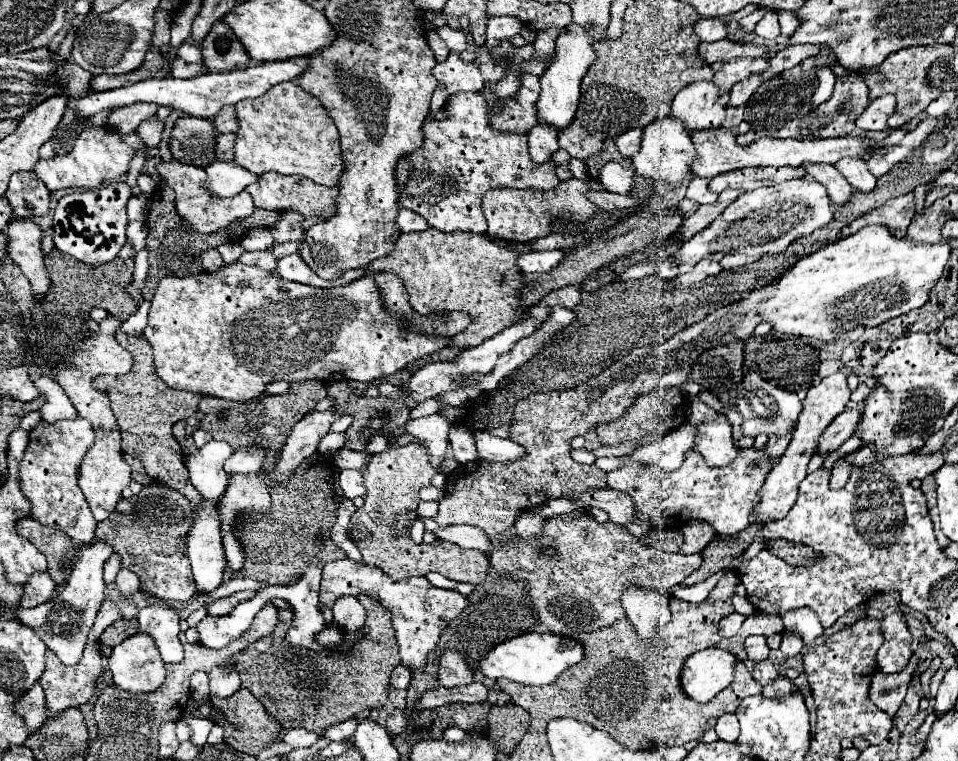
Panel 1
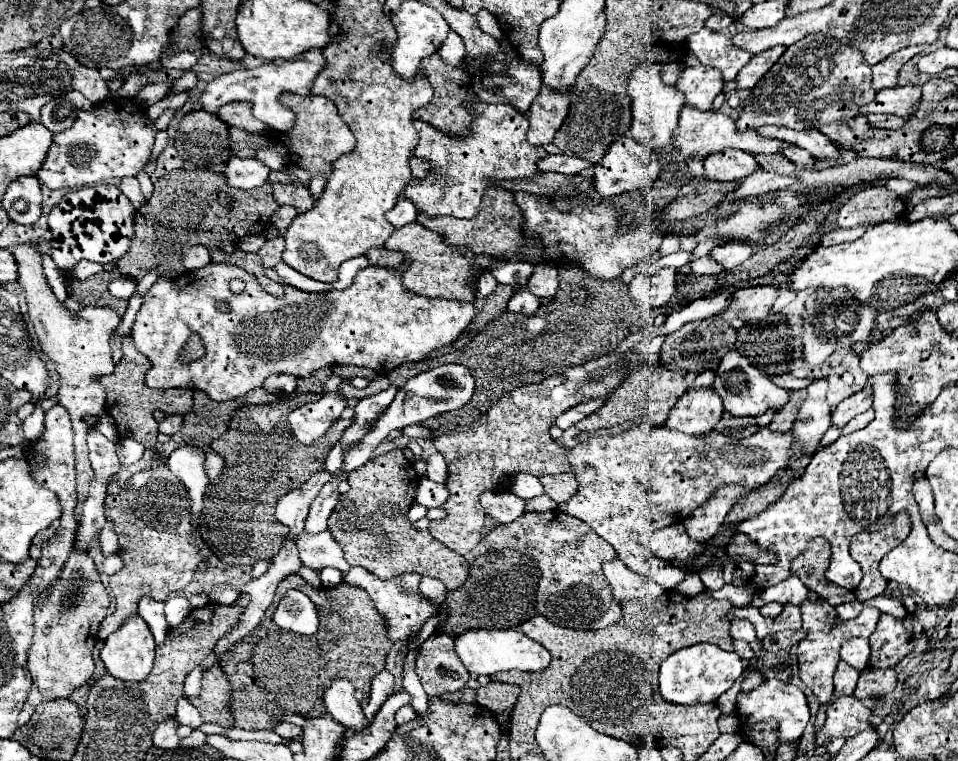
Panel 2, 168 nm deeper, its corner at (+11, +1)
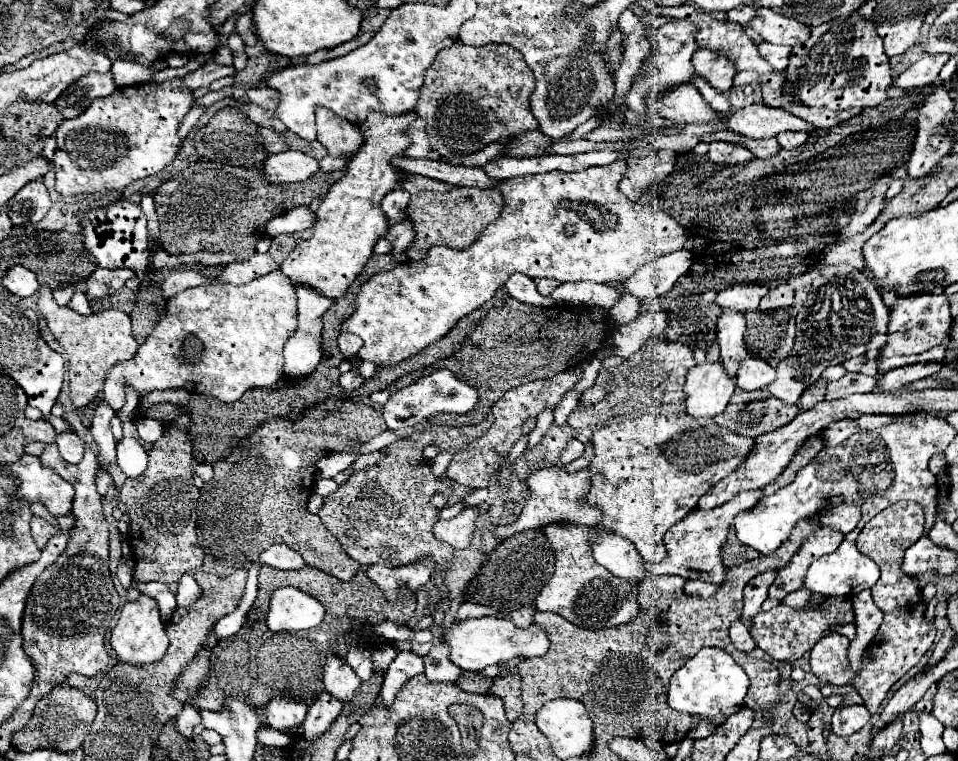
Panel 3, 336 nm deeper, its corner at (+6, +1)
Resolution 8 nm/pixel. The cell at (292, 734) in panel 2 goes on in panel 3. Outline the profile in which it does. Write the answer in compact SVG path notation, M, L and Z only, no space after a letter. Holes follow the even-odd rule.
M277 695L267 703L267 719L265 723L277 731L289 731L299 729L303 725L303 719L307 715L307 705L303 701L297 701L287 695Z

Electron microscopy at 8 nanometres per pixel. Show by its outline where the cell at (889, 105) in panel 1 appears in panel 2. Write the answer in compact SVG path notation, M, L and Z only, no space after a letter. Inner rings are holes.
M916 85L882 89L876 93L876 99L872 103L868 103L866 107L860 107L858 115L872 115L872 113L906 115L912 107L918 107L920 97L922 97L922 91Z

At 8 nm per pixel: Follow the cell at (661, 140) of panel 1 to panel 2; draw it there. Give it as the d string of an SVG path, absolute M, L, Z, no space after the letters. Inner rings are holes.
M644 63L632 71L628 95L632 97L630 137L642 145L670 145L678 127L678 115L684 107L684 95L676 87L664 85L660 79L660 67L652 63Z

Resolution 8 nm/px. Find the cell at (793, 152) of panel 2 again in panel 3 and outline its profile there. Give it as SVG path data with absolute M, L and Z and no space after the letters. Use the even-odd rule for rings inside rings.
M783 131L781 135L777 135L777 141L779 141L779 145L783 147L783 149L795 149L795 147L801 147L801 145L805 145L807 143L807 133L803 131Z

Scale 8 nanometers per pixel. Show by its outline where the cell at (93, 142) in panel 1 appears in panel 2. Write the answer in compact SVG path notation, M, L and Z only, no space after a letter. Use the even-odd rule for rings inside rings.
M110 99L96 103L90 111L80 111L74 127L54 135L44 165L36 177L48 189L84 187L136 175L148 161L156 129L146 119L144 109L130 99Z

